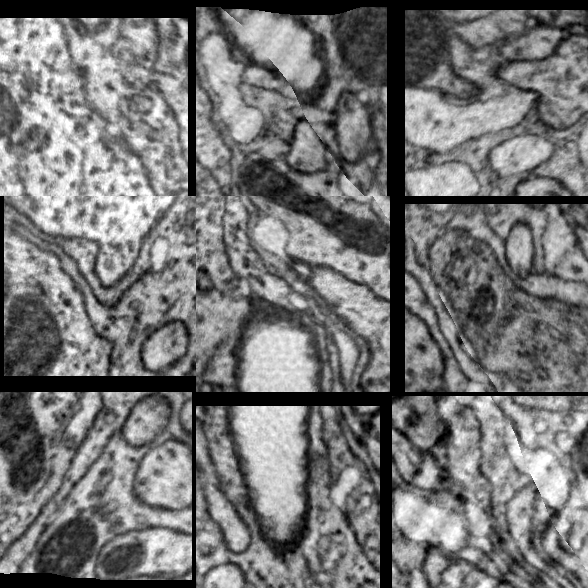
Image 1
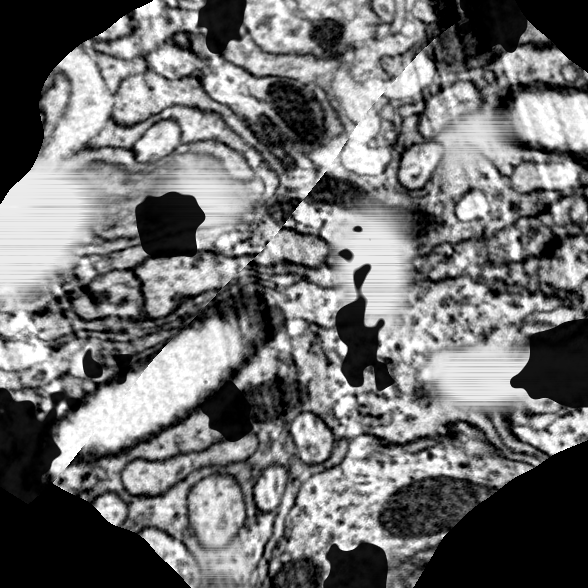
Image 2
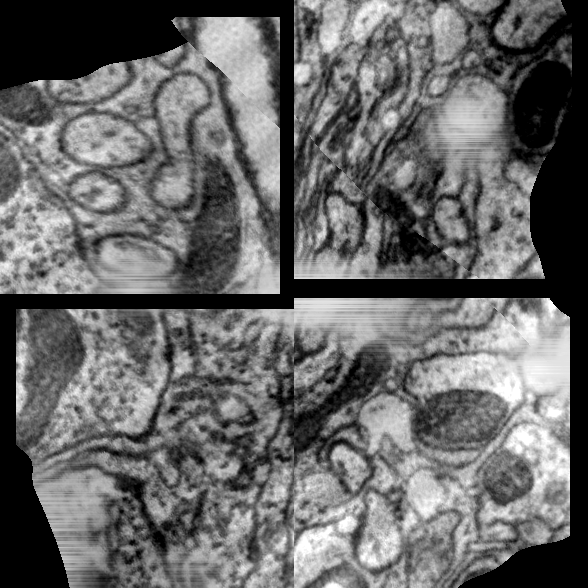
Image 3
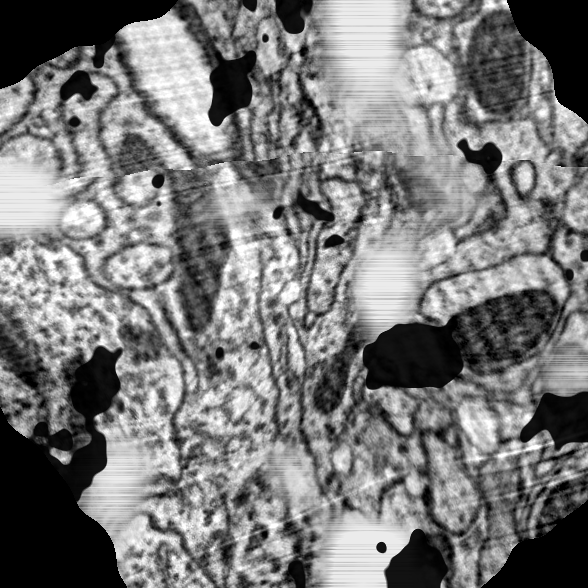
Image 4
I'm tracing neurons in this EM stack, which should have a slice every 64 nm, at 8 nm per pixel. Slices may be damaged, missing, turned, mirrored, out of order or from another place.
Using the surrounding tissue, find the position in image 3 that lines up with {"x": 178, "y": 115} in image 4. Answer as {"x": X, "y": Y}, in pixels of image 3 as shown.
{"x": 255, "y": 136}

